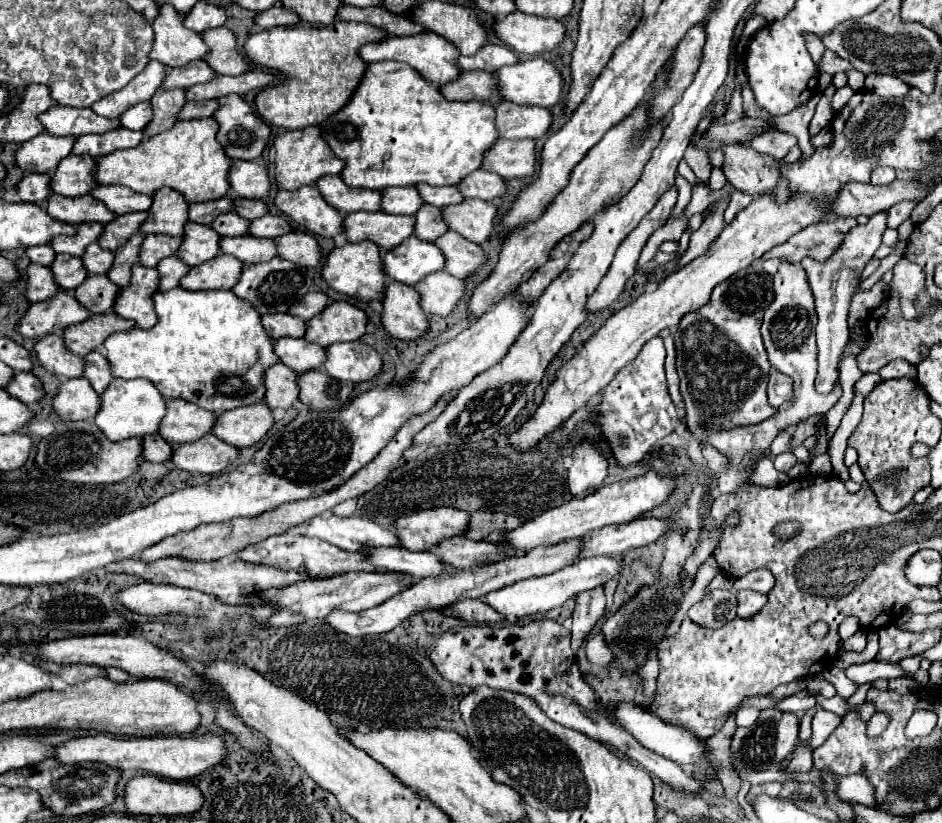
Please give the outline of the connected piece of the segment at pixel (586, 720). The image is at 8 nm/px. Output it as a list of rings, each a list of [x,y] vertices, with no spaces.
[[[537,618],[525,624],[507,624],[507,626],[497,626],[497,624],[457,626],[441,634],[431,634],[431,646],[425,650],[425,656],[435,664],[439,674],[451,684],[461,684],[469,688],[489,686],[489,688],[531,696],[539,704],[539,708],[557,724],[615,746],[619,752],[635,760],[643,770],[661,778],[675,790],[693,796],[701,794],[701,784],[693,776],[683,772],[671,760],[661,758],[659,754],[653,754],[651,750],[643,748],[641,744],[637,744],[637,740],[633,740],[629,732],[617,726],[613,728],[603,716],[595,712],[595,708],[599,708],[601,702],[599,698],[595,698],[591,686],[585,684],[577,668],[575,654],[571,650],[571,632],[559,622]]]

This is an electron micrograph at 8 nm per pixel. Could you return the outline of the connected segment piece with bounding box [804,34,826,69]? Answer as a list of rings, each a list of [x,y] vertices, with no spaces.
[[[804,34],[804,39],[812,60],[819,69],[820,60],[826,48],[821,39],[814,34]]]

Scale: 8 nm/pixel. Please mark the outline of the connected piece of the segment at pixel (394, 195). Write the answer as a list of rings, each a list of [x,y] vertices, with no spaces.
[[[415,186],[407,188],[385,188],[383,190],[383,212],[387,214],[415,214],[423,206],[423,198],[419,196]]]

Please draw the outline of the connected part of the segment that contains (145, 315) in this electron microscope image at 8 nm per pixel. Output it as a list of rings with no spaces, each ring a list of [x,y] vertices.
[[[135,264],[131,286],[123,288],[115,300],[113,312],[121,318],[135,320],[139,328],[151,328],[157,324],[157,312],[151,304],[151,296],[159,290],[157,268]]]

